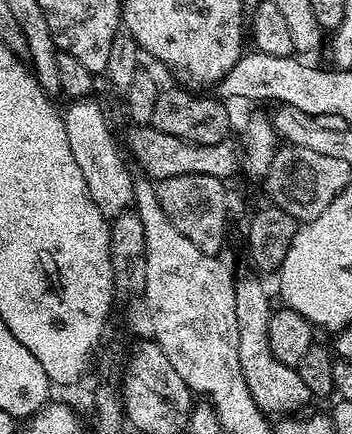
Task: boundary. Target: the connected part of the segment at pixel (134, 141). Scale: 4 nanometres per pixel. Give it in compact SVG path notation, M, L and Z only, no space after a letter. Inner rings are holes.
M133 125L130 128L125 135L125 143L123 139L124 150L142 174L153 181L184 175L202 175L225 181L228 180L228 175L235 174L241 167L242 154L238 144L233 144L232 138L219 141L215 145L195 145L179 137L171 137L171 133L163 133L151 125Z

